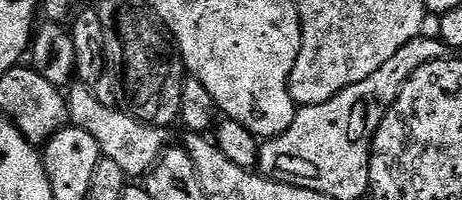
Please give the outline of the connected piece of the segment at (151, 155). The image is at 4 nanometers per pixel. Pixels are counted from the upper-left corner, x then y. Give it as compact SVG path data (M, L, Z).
M71 85L68 92L70 92L70 94L68 93L70 119L73 125L79 126L84 132L92 132L96 144L100 144L103 158L114 160L124 174L134 180L141 179L158 163L158 155L167 149L168 143L171 141L171 139L169 140L171 133L169 129L137 122L134 117L117 105L105 106L94 95L95 91L87 85Z

